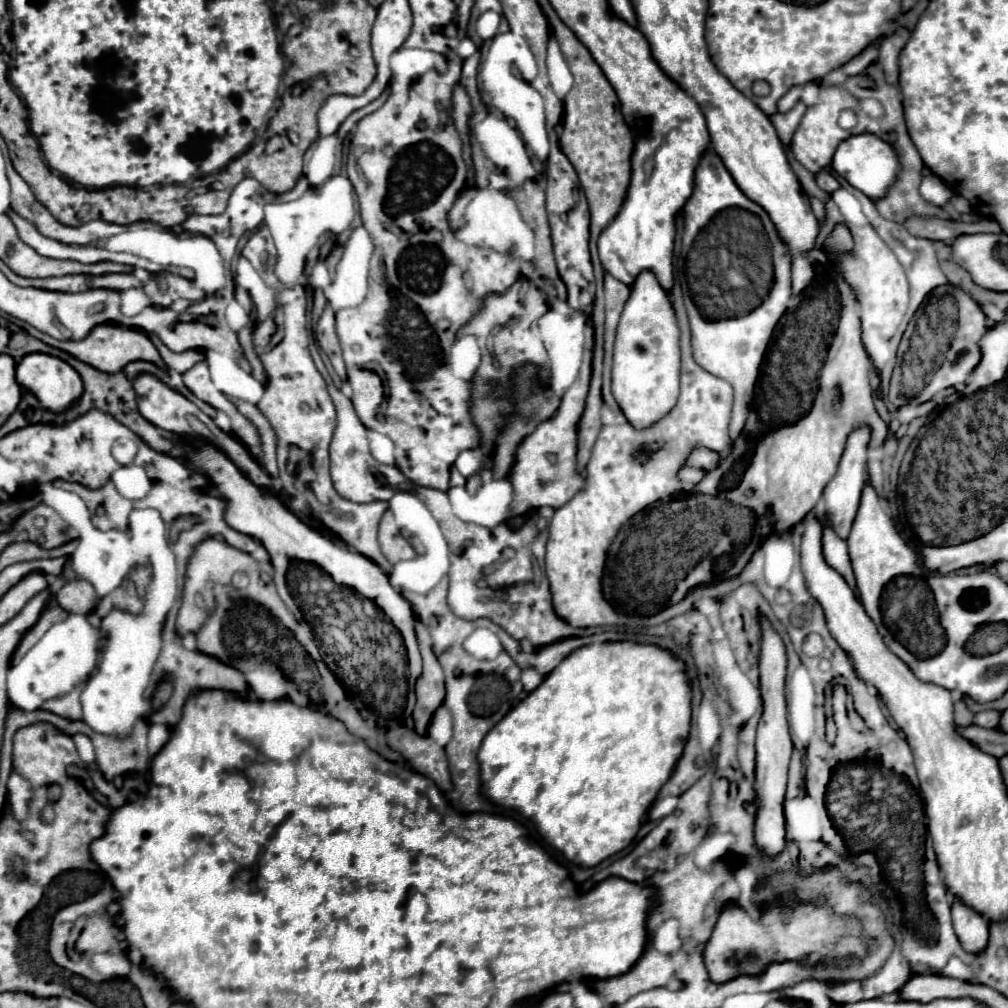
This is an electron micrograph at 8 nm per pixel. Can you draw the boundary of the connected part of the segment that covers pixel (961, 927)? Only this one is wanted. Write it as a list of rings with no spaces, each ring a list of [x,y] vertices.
[[[953,900],[951,912],[953,912],[955,934],[961,942],[961,946],[965,948],[965,952],[969,952],[973,956],[983,952],[987,948],[987,940],[989,940],[989,924],[985,922],[985,918],[981,914],[977,914],[975,910],[967,908],[961,900]]]

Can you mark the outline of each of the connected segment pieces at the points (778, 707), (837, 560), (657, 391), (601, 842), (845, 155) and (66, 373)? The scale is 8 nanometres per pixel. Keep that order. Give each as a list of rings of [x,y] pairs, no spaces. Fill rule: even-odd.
[[[763,622],[763,640],[761,640],[761,698],[763,698],[763,716],[757,726],[757,766],[755,766],[755,844],[763,856],[773,858],[785,848],[785,792],[787,792],[787,768],[793,752],[793,744],[787,730],[787,712],[785,712],[785,668],[787,654],[779,634],[771,628],[769,622]]]
[[[829,526],[823,528],[823,552],[825,552],[827,564],[833,566],[851,588],[855,588],[855,578],[853,578],[849,554],[847,554],[847,542],[841,540]]]
[[[641,272],[631,286],[631,298],[619,320],[615,338],[611,388],[625,418],[635,428],[647,428],[661,420],[679,396],[679,326],[667,292],[659,286],[651,272]]]
[[[605,642],[605,644],[583,646],[575,650],[571,656],[567,656],[549,676],[545,676],[541,686],[535,688],[531,694],[527,694],[527,698],[521,700],[507,714],[507,718],[495,724],[483,738],[477,754],[479,770],[483,774],[481,778],[483,796],[487,796],[491,802],[503,808],[519,810],[525,818],[529,818],[535,824],[537,832],[545,838],[545,842],[555,850],[559,850],[571,864],[581,868],[597,866],[599,862],[621,852],[633,842],[651,802],[655,800],[659,788],[669,780],[675,762],[683,752],[685,740],[689,736],[689,722],[691,722],[691,688],[683,664],[677,658],[673,658],[671,652],[661,650],[659,646],[639,646],[633,642]]]
[[[859,134],[859,136],[851,136],[843,142],[839,142],[839,146],[831,158],[831,168],[839,176],[843,176],[853,188],[861,190],[865,196],[881,198],[881,196],[885,196],[887,188],[897,178],[899,160],[897,160],[893,148],[887,142],[883,142],[881,138],[877,138],[873,134]]]
[[[27,354],[19,364],[17,364],[17,382],[25,388],[29,388],[37,400],[43,404],[43,408],[59,414],[65,412],[67,406],[71,406],[71,402],[77,402],[83,394],[83,382],[77,374],[75,368],[71,368],[67,362],[63,362],[61,358],[49,356],[49,354]]]

